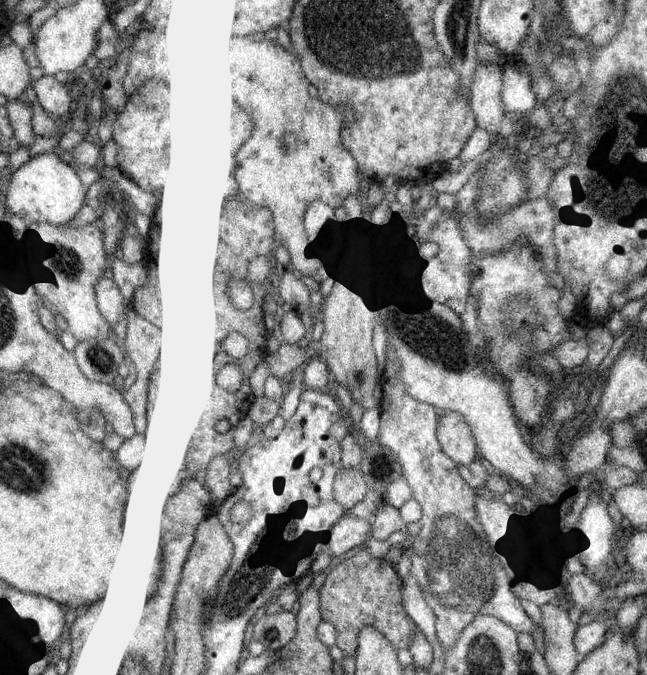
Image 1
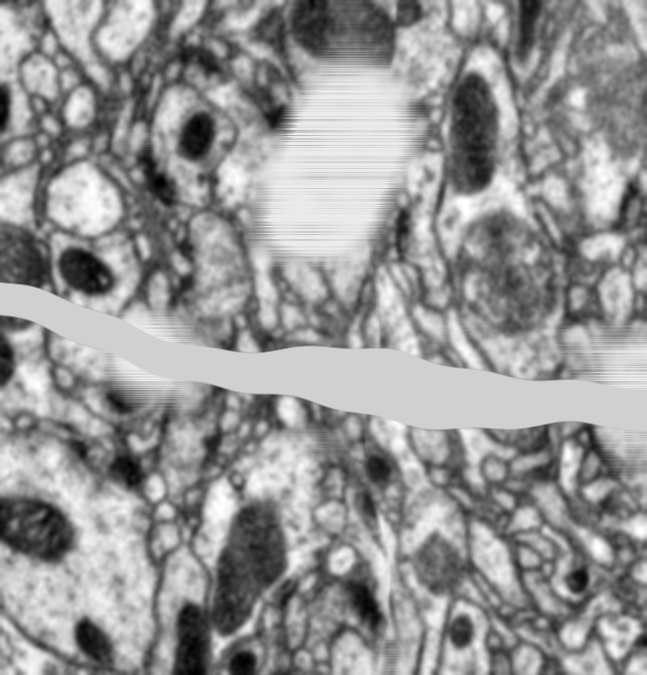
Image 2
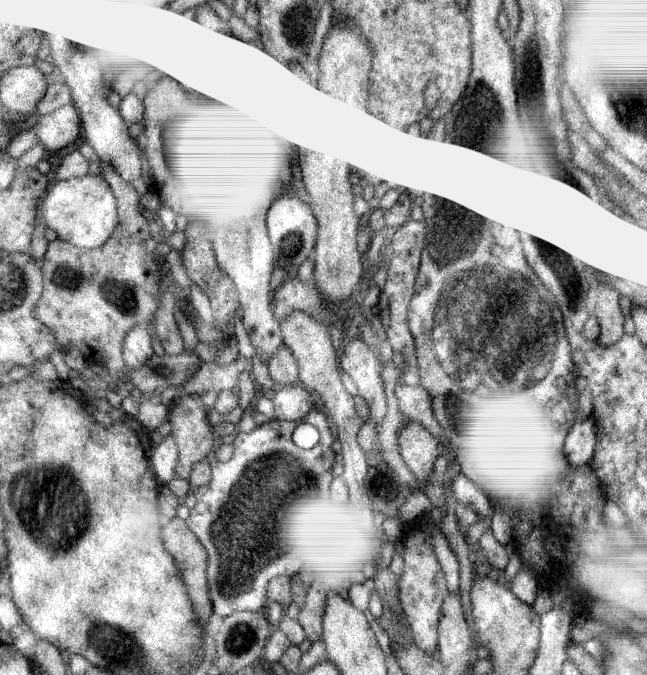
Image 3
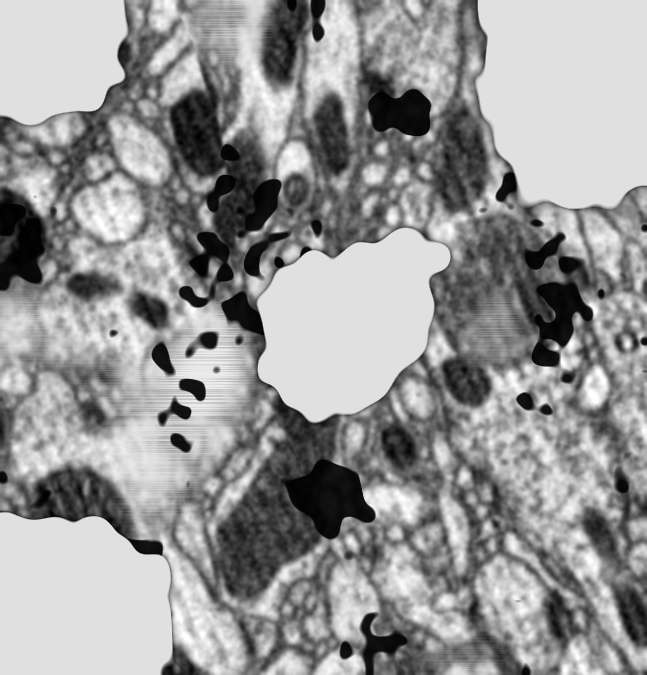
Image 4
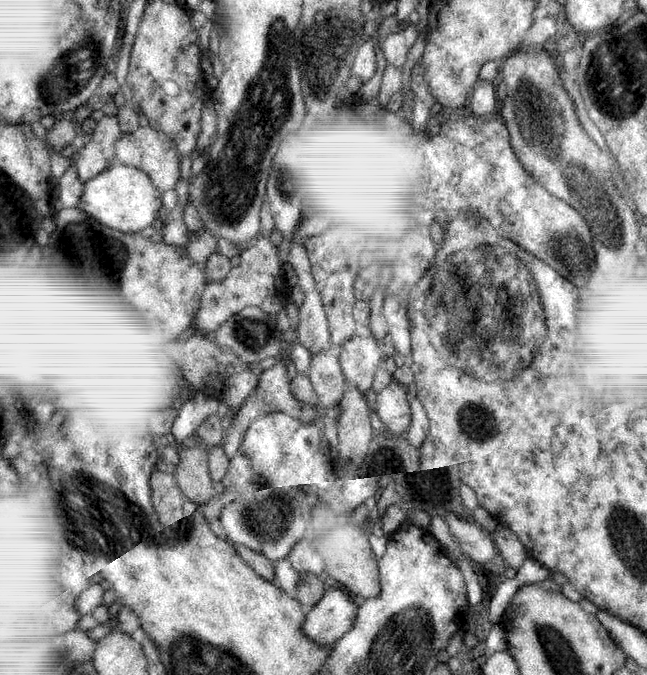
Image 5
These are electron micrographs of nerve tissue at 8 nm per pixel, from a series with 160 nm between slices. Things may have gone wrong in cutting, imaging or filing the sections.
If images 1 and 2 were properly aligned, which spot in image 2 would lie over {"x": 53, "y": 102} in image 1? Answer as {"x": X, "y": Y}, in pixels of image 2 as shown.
{"x": 86, "y": 113}

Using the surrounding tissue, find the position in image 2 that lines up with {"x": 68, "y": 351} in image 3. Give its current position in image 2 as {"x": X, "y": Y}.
{"x": 66, "y": 383}

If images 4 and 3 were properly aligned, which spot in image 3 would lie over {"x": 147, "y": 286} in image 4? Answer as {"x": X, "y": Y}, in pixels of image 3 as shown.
{"x": 133, "y": 288}

